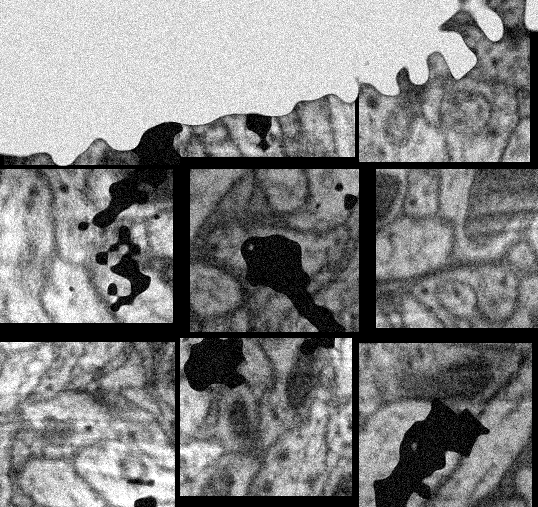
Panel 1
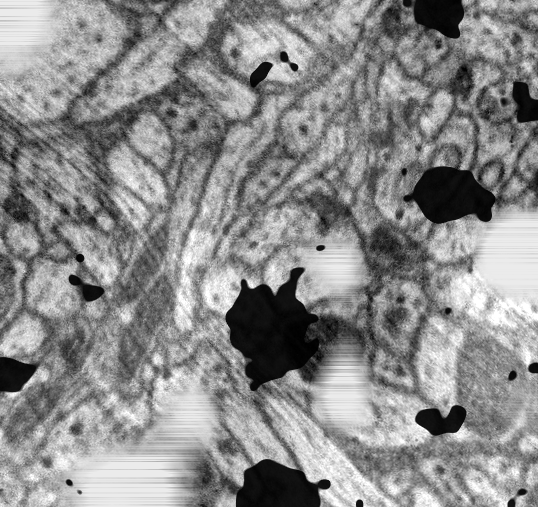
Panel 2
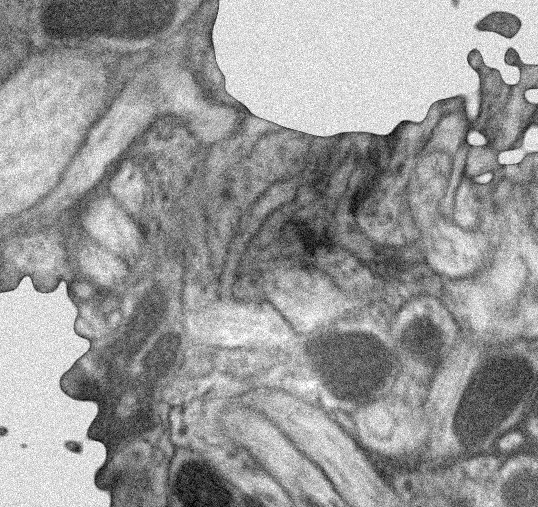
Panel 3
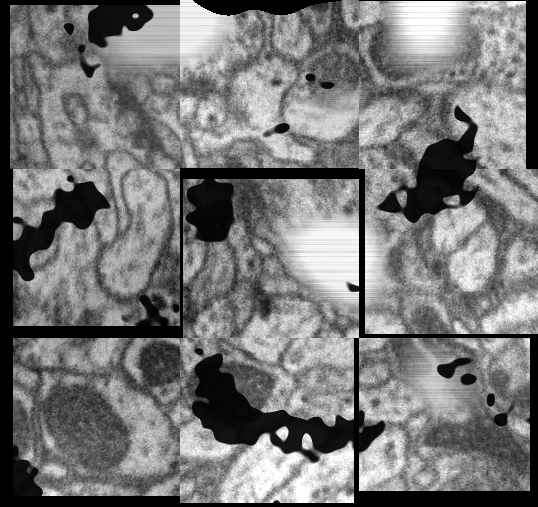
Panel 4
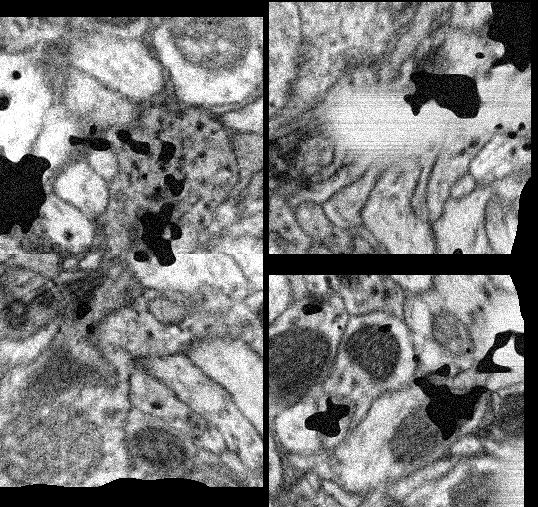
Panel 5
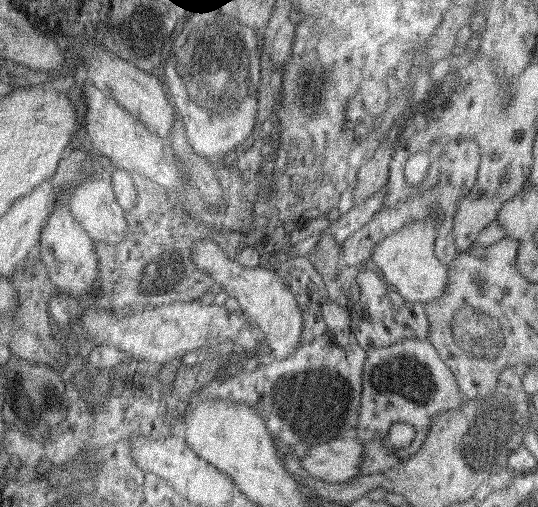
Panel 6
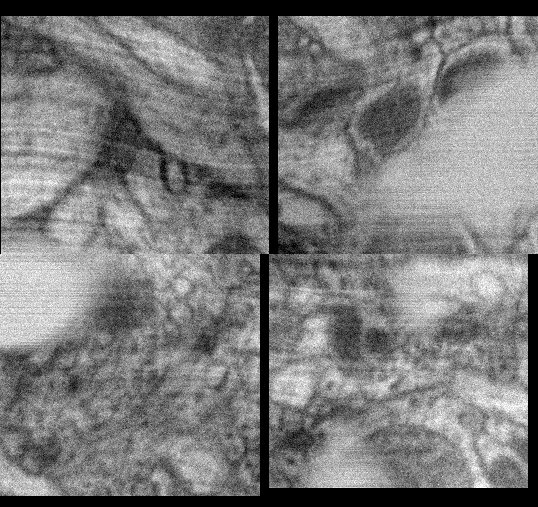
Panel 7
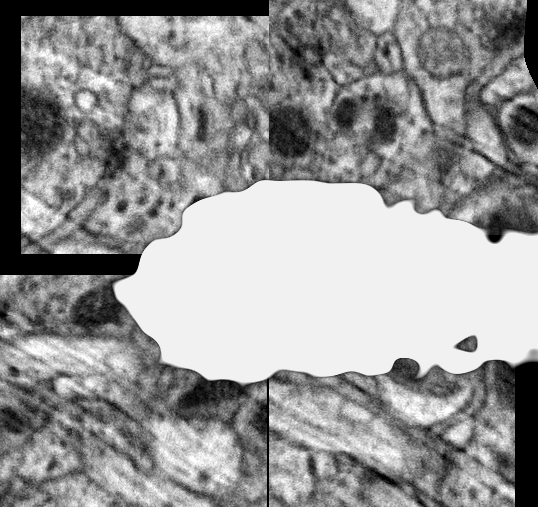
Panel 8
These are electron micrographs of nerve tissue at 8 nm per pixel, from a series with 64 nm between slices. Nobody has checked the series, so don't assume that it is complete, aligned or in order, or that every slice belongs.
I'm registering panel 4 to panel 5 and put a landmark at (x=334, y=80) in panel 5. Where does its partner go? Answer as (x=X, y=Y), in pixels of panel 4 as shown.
(x=216, y=107)

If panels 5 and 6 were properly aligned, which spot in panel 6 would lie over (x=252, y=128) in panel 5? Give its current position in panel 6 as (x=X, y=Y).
(x=266, y=163)

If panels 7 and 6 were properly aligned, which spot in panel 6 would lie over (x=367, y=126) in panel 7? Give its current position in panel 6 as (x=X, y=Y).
(x=283, y=403)

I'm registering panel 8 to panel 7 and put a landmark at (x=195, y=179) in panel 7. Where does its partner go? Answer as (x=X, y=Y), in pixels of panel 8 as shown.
(x=348, y=466)

